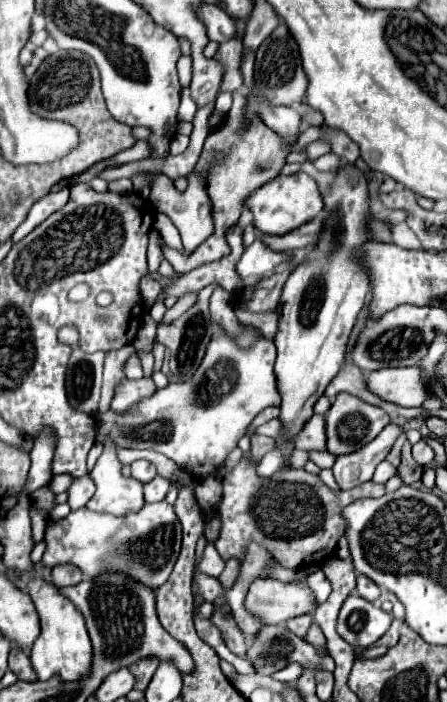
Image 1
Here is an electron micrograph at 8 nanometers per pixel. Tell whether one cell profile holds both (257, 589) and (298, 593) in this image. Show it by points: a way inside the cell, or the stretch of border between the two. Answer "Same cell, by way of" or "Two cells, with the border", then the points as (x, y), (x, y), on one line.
Same cell, by way of (277, 598)

